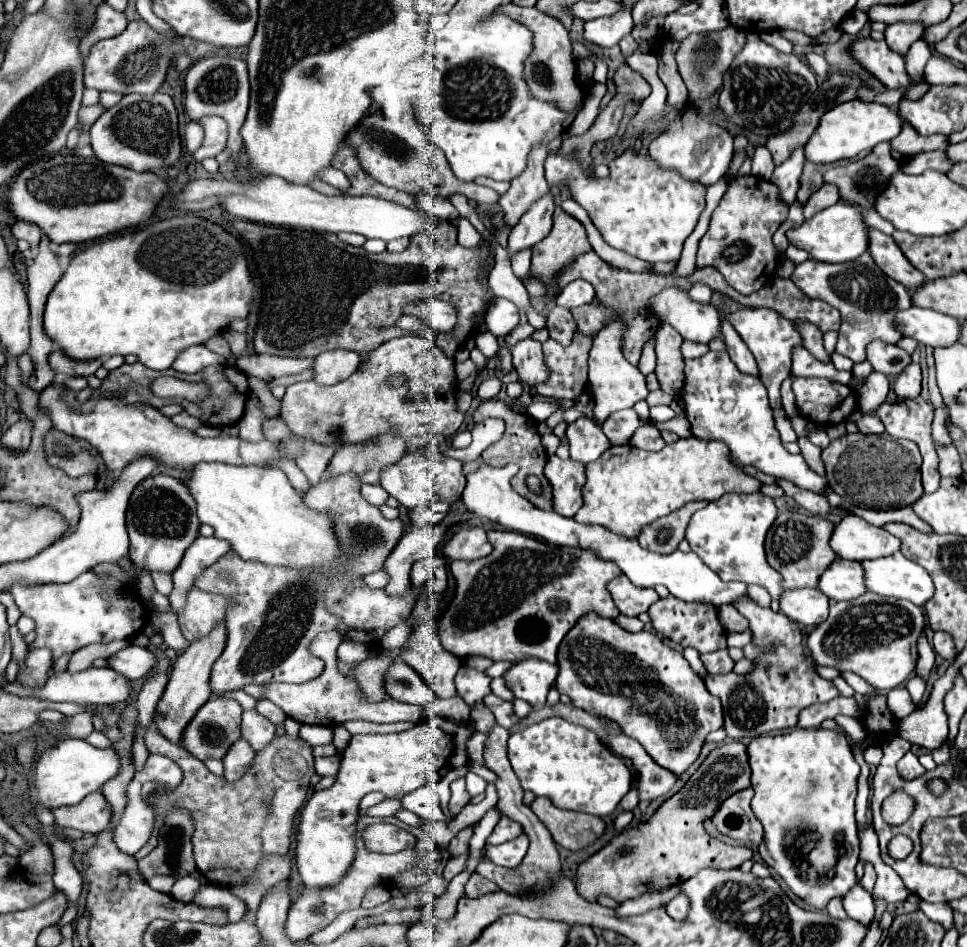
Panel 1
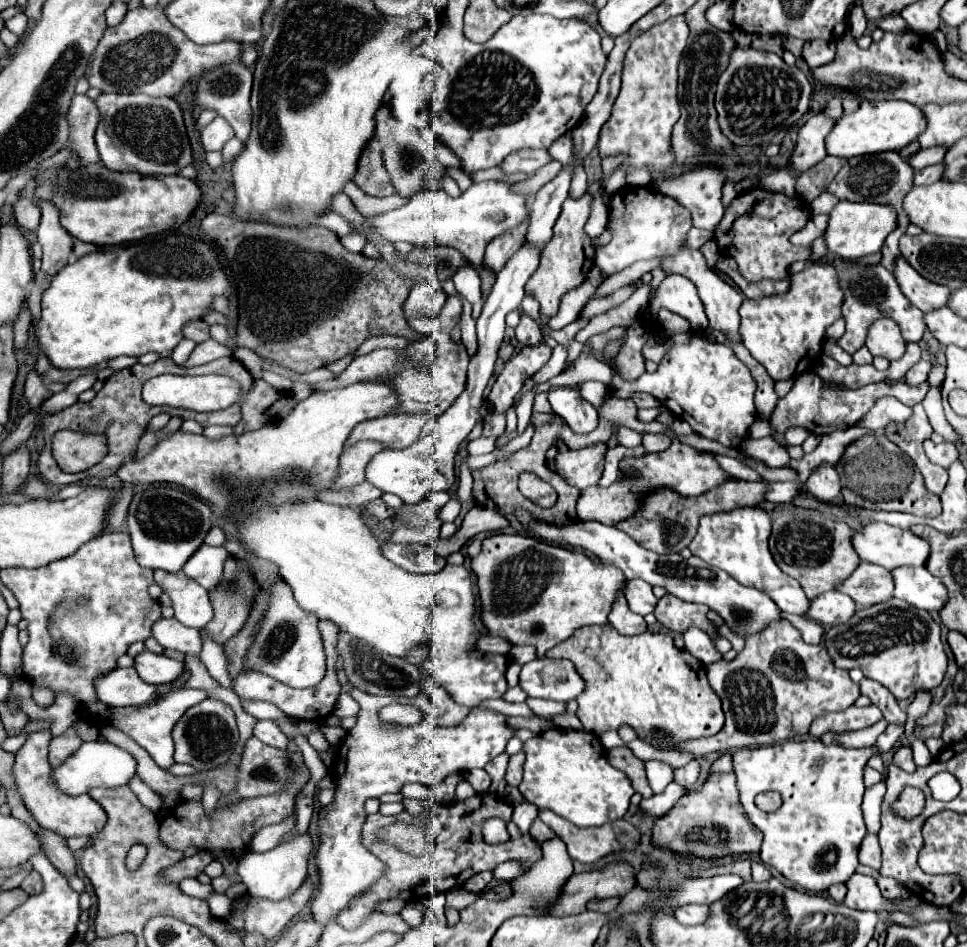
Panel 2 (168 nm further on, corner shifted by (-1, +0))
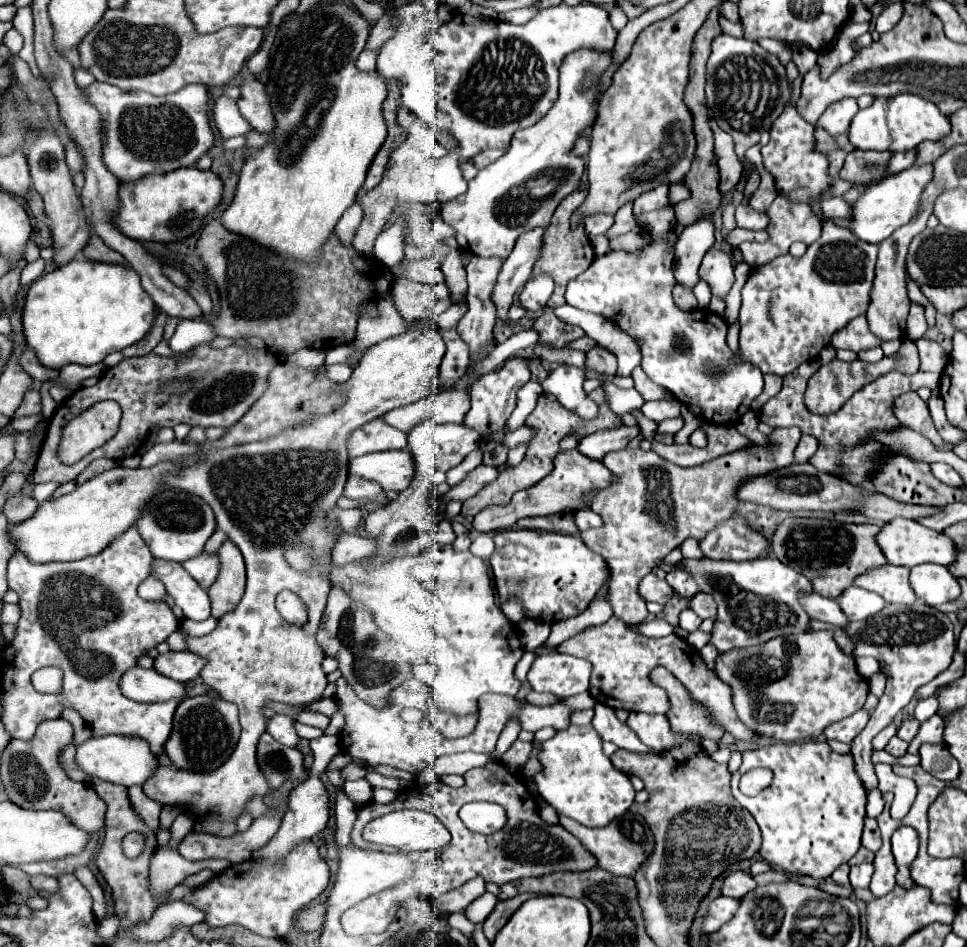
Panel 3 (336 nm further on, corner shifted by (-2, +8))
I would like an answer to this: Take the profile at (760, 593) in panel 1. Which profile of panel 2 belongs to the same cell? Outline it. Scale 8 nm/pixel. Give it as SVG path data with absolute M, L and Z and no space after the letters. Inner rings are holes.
M783 613L782 617L789 620L801 633L803 640L808 644L820 644L825 630L823 626L807 617L795 616L793 614Z

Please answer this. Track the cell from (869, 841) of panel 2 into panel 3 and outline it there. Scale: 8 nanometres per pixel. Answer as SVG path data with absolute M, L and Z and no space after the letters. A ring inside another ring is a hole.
M866 818L864 820L864 834L862 834L862 846L868 848L870 852L876 852L880 848L882 840L880 840L880 830L878 830L878 824L876 820L872 818Z

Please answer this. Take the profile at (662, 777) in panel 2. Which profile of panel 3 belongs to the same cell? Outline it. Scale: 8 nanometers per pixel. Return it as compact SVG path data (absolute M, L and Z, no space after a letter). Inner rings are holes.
M600 702L594 706L594 710L596 710L596 714L594 714L592 726L596 728L596 732L600 734L602 740L614 742L618 748L624 748L630 752L650 752L652 750L652 748L640 744L638 736L614 716L614 710L610 710L608 706L604 706Z

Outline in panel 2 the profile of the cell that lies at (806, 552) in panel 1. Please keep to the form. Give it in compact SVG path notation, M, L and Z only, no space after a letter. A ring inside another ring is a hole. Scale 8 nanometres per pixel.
M793 504L777 506L773 516L773 532L769 538L773 560L787 576L793 576L801 584L807 598L833 590L835 584L845 580L859 564L859 556L851 548L851 532L855 530L847 522L831 520L831 516L823 514L821 510Z

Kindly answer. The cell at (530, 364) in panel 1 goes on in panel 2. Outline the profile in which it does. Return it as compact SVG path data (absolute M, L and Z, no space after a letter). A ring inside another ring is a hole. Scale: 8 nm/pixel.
M525 314L521 316L519 326L515 328L515 338L517 338L519 348L535 348L535 346L539 346L543 342L539 324L533 318L525 316Z

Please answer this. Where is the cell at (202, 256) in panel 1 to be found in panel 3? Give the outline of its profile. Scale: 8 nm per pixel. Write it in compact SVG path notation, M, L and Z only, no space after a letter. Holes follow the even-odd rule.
M72 260L54 272L38 278L26 294L24 310L22 310L22 326L26 346L36 352L40 364L46 368L62 368L66 364L82 364L92 366L102 362L108 354L118 352L140 338L152 328L154 318L158 316L158 308L152 304L152 298L142 290L140 278L136 272L126 270L118 264L102 264L92 260Z

